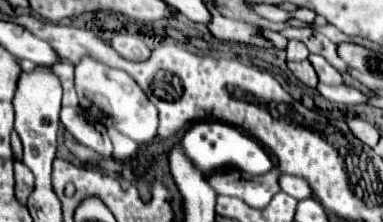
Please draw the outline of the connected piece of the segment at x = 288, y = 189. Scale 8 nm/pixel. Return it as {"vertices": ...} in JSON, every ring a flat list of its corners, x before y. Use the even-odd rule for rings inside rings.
{"vertices":[[280,175,278,179,280,183,280,189,288,195,292,195,294,199,306,199,306,197,312,197,312,189,310,185,300,179,300,177,294,177,294,175]]}

